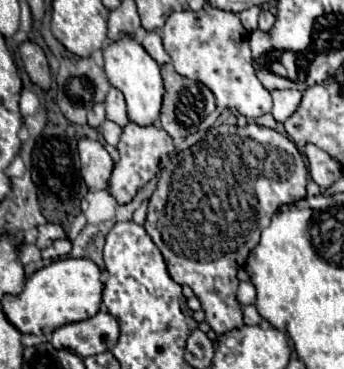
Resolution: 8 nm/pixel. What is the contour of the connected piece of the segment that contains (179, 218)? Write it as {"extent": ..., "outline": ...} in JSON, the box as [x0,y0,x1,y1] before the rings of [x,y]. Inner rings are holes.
{"extent":[143,123,307,337],"outline":[[[247,123],[245,127],[213,127],[197,145],[177,153],[175,159],[163,167],[159,185],[149,199],[149,211],[143,227],[159,247],[171,279],[193,289],[205,311],[205,321],[219,337],[243,325],[241,305],[235,299],[239,285],[237,271],[245,265],[249,253],[259,243],[261,231],[269,225],[273,213],[281,205],[303,199],[305,185],[307,167],[295,143],[275,129],[267,129],[257,123]]]}

